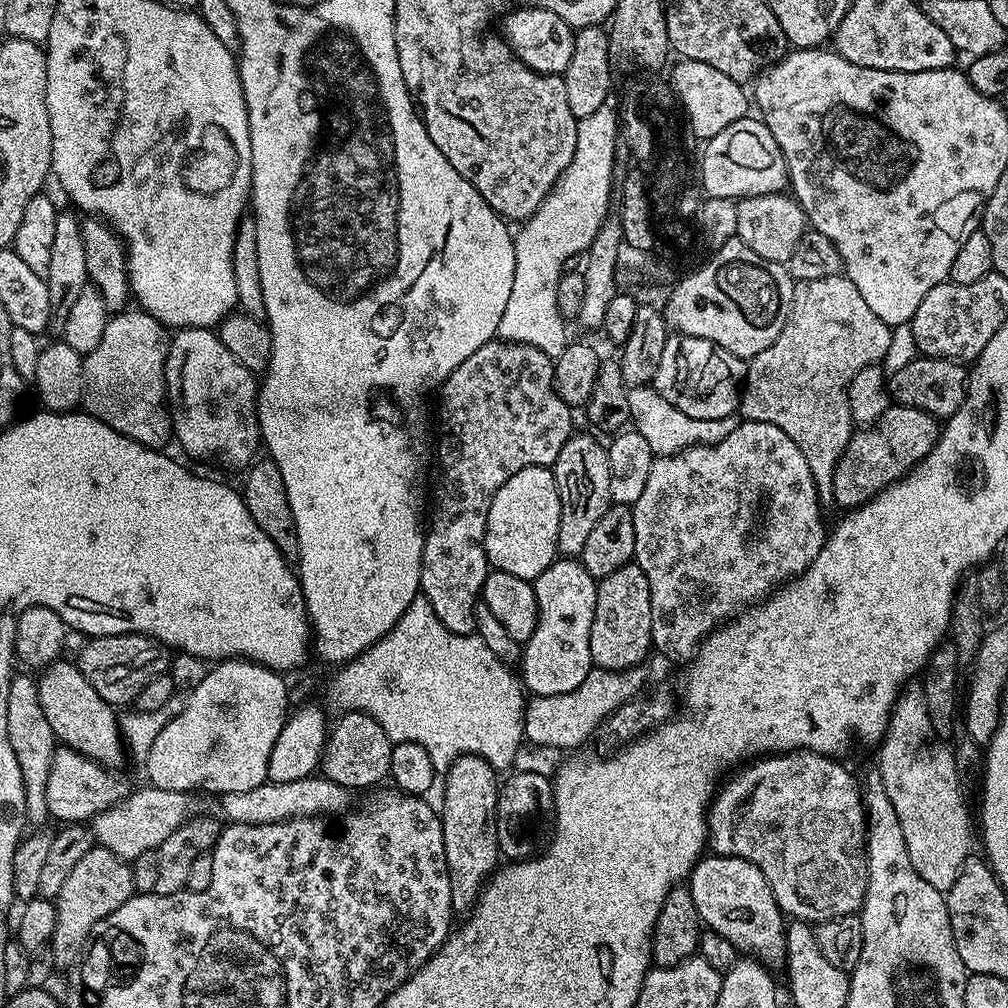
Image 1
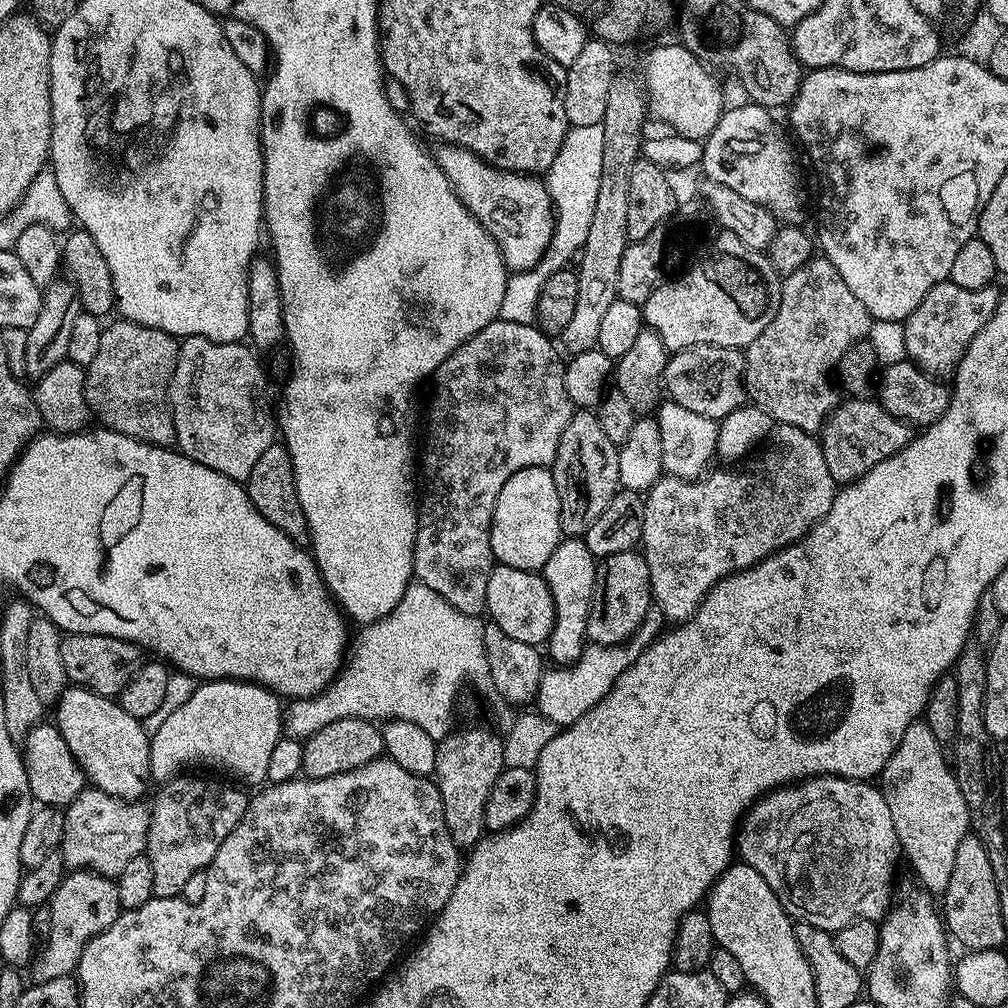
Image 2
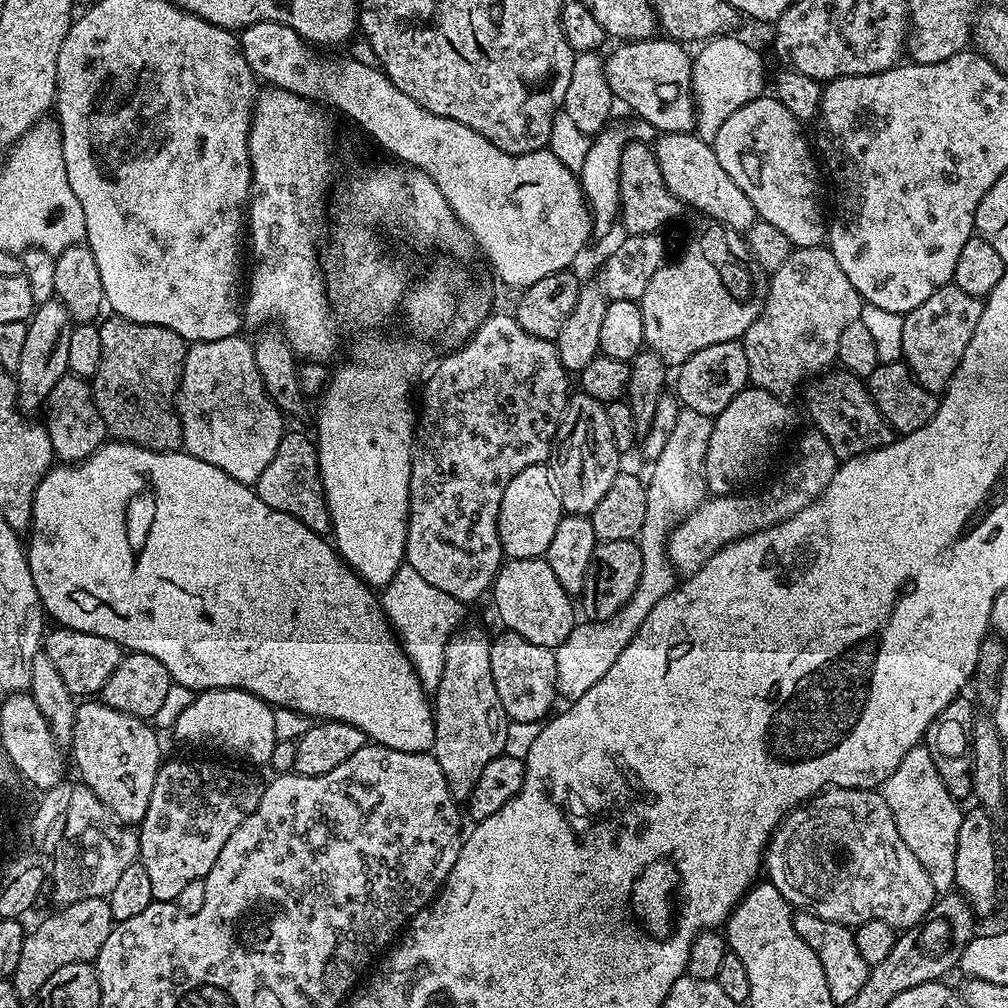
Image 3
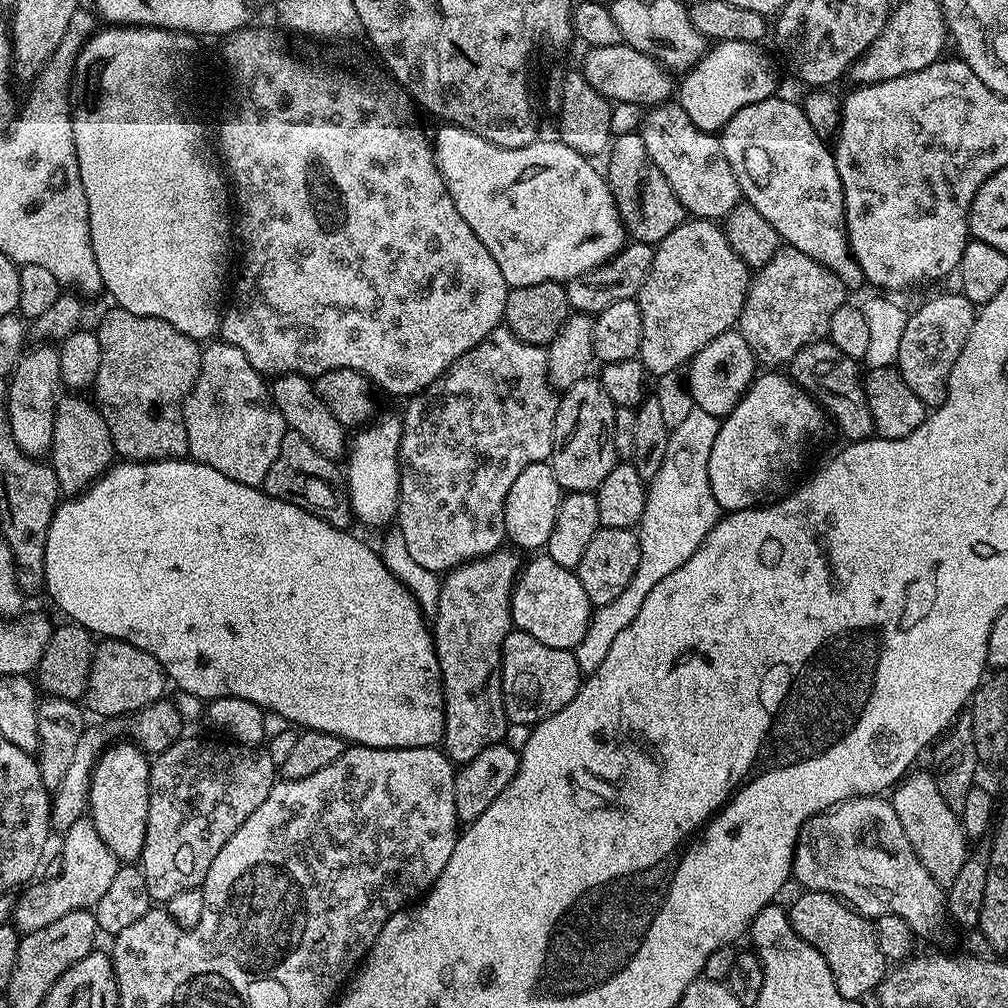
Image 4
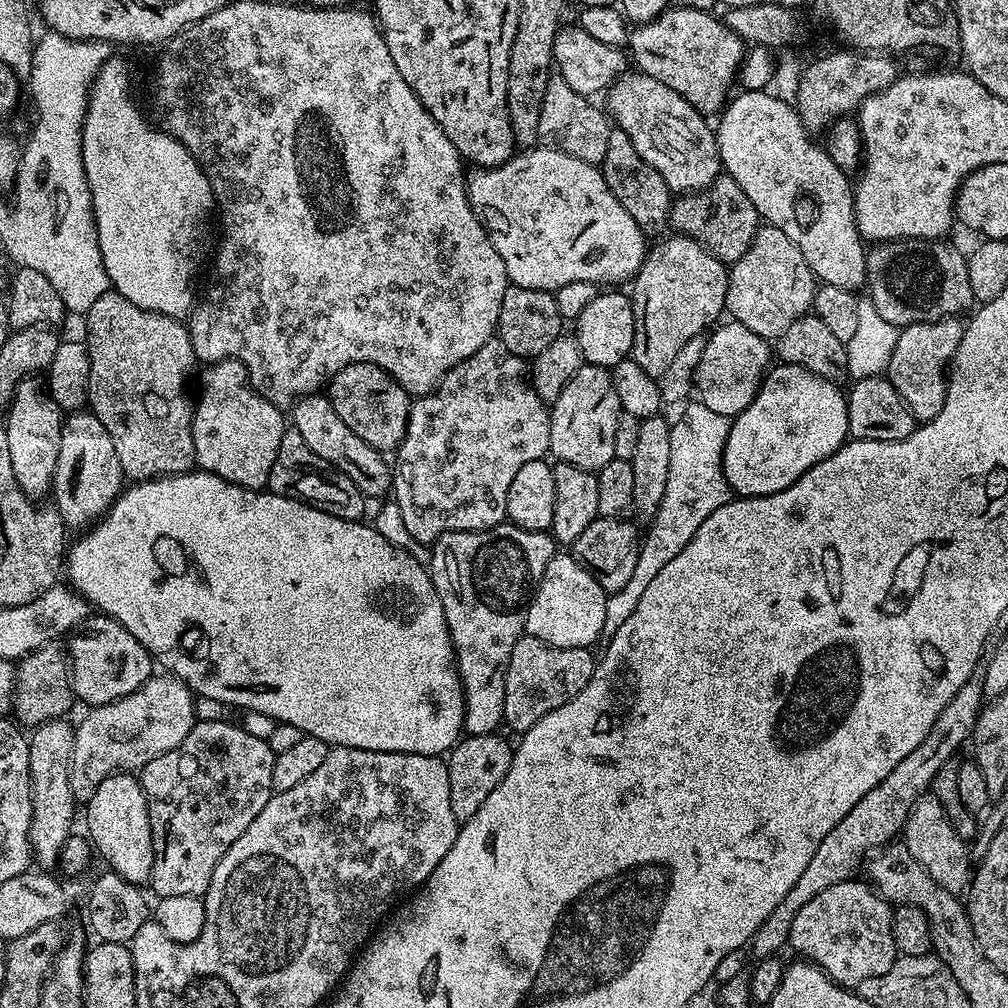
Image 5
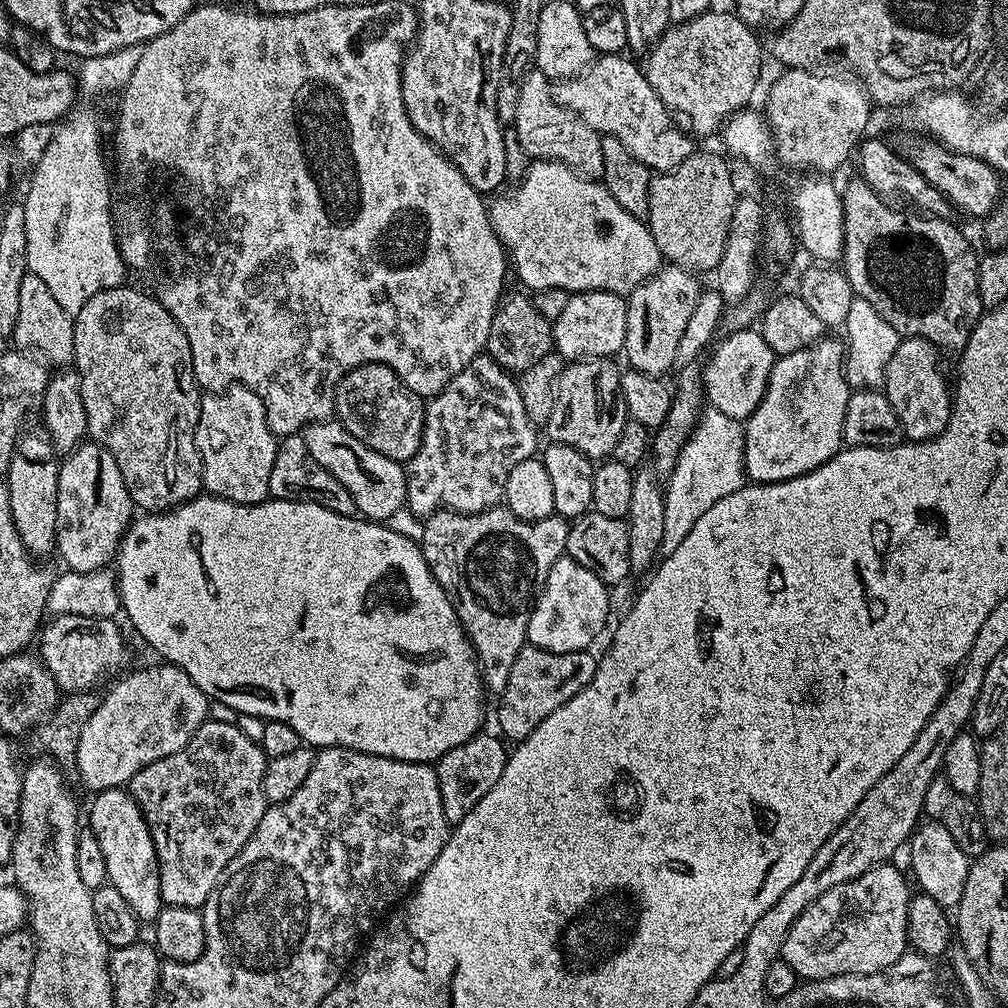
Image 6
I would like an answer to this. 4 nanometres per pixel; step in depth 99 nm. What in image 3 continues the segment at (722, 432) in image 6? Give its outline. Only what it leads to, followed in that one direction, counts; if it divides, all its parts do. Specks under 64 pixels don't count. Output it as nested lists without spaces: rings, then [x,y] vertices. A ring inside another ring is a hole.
[[[681,407],[678,422],[674,422],[674,430],[670,438],[666,438],[666,447],[662,454],[651,465],[652,477],[647,477],[648,505],[646,506],[646,522],[642,526],[638,543],[642,550],[642,578],[638,578],[638,586],[634,590],[632,600],[614,614],[609,620],[588,620],[577,623],[572,633],[555,648],[556,654],[556,690],[565,701],[571,702],[582,698],[594,682],[599,682],[606,670],[614,666],[618,654],[630,646],[630,642],[638,634],[642,622],[646,622],[650,610],[666,598],[673,588],[677,587],[678,578],[668,562],[668,535],[674,525],[698,510],[709,495],[708,486],[704,483],[704,459],[710,446],[710,430],[713,417],[698,414],[698,410]]]

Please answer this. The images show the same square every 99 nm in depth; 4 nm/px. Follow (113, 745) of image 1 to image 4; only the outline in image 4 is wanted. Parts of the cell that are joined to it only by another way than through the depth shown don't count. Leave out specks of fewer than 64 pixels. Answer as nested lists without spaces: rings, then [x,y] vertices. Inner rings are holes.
[[[135,743],[116,744],[101,751],[92,772],[92,785],[88,795],[88,808],[92,825],[98,830],[102,842],[121,862],[139,861],[146,842],[148,821],[148,769],[149,757]]]

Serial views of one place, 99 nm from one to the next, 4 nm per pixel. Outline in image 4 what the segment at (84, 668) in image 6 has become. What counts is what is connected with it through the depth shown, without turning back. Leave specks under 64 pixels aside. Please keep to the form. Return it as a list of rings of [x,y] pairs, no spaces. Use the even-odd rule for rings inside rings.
[[[101,639],[92,653],[88,689],[82,697],[87,711],[96,716],[125,716],[142,711],[165,699],[166,673],[146,650],[124,640]]]

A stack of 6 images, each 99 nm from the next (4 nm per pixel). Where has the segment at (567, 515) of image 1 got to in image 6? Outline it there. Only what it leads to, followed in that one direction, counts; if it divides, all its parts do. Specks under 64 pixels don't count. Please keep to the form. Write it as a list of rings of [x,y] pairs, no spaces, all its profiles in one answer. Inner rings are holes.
[[[612,358],[574,360],[564,367],[556,379],[554,410],[546,425],[551,443],[574,446],[574,450],[582,450],[593,462],[611,457],[614,442],[618,442],[622,426],[630,419],[622,398],[622,368],[616,362]]]

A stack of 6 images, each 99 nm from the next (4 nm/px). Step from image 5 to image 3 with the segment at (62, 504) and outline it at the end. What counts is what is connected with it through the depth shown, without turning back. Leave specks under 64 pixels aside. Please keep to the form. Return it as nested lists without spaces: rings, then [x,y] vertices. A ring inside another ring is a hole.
[[[69,374],[58,378],[54,390],[48,395],[47,412],[46,427],[57,461],[74,465],[89,460],[109,439],[102,414],[98,414],[98,406],[92,397],[91,383],[83,376]]]

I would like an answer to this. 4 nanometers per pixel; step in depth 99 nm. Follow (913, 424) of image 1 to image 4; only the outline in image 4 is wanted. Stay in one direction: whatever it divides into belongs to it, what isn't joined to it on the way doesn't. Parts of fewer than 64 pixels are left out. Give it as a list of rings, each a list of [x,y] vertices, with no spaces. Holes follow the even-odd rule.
[[[821,338],[813,344],[802,346],[798,354],[786,365],[787,375],[791,376],[805,392],[811,394],[816,403],[824,409],[829,421],[840,427],[840,432],[848,442],[869,439],[874,429],[870,418],[870,408],[866,406],[866,394],[862,379],[862,368],[851,360],[831,340]]]

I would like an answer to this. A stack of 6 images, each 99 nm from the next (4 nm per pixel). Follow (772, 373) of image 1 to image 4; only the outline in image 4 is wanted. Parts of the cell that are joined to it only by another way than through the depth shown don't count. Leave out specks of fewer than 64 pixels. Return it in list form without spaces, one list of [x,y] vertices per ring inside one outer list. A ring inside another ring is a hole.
[[[777,248],[764,266],[755,269],[738,321],[738,330],[755,354],[757,365],[787,365],[802,346],[827,337],[830,314],[846,302],[844,295],[844,283],[829,268],[797,248]]]

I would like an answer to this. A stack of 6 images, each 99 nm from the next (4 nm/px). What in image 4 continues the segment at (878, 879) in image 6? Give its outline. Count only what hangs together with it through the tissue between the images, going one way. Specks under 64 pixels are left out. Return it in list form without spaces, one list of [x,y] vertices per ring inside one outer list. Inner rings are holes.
[[[804,890],[799,894],[801,896],[786,908],[792,928],[803,940],[810,942],[822,958],[826,958],[826,966],[830,966],[830,974],[834,974],[838,994],[842,994],[842,998],[863,1001],[867,992],[868,995],[875,993],[886,975],[886,961],[882,950],[878,950],[875,923],[829,892]]]

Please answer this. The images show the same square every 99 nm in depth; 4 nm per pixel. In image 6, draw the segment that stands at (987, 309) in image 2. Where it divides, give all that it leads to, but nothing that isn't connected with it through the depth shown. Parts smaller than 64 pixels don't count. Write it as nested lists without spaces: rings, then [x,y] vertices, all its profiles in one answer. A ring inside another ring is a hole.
[[[905,336],[900,341],[898,350],[894,350],[894,358],[890,358],[890,366],[886,366],[886,378],[882,389],[888,397],[890,406],[894,406],[894,414],[898,414],[898,422],[902,426],[905,437],[909,441],[933,440],[940,436],[942,430],[952,417],[952,398],[950,384],[944,381],[940,373],[940,356],[936,345],[926,338]]]

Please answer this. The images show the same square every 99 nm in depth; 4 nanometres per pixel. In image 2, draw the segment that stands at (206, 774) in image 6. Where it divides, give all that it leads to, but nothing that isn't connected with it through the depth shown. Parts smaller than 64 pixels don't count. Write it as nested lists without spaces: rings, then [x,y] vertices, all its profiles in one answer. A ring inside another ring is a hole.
[[[181,774],[173,780],[165,780],[159,785],[160,793],[156,801],[151,801],[150,830],[148,831],[148,846],[146,855],[150,867],[154,869],[154,897],[170,898],[180,896],[186,886],[186,881],[192,875],[205,871],[211,864],[214,854],[218,854],[218,846],[230,838],[230,830],[242,822],[248,809],[249,793],[244,793],[243,787],[235,783],[223,784],[220,780],[207,780],[204,776],[188,776]]]

